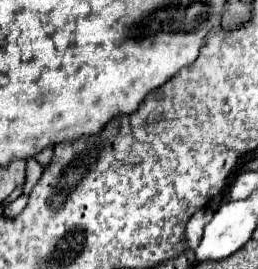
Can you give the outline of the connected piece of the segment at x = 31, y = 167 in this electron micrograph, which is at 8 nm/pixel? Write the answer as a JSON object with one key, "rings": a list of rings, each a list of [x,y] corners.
{"rings":[[[30,158],[26,163],[26,182],[23,186],[23,194],[29,195],[32,188],[36,185],[41,177],[43,168],[34,158]]]}

